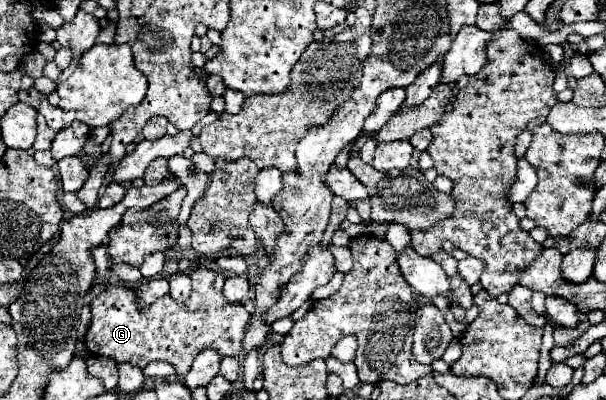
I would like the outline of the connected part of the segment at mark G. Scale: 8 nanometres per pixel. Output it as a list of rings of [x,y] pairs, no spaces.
[[[197,267],[190,275],[192,293],[187,303],[177,303],[171,295],[157,299],[151,307],[139,311],[133,289],[105,283],[91,303],[91,325],[85,335],[85,347],[91,355],[105,355],[117,363],[145,367],[151,361],[171,363],[177,375],[185,377],[193,359],[207,347],[219,351],[221,357],[239,355],[247,311],[243,305],[229,303],[221,291],[213,287],[215,271]]]

